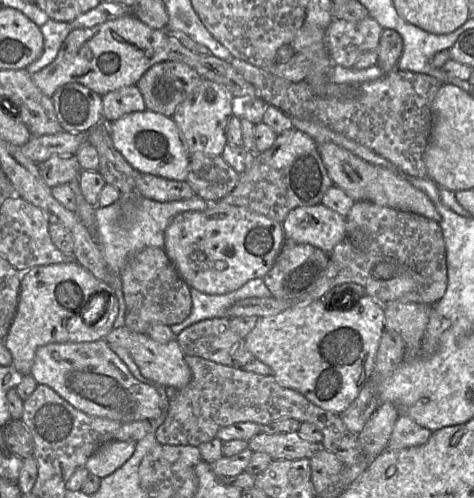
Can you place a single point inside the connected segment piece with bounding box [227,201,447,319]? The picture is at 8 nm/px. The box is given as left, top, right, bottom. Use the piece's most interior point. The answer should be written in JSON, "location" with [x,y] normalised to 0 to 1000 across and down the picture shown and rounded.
{"location":[831,512]}

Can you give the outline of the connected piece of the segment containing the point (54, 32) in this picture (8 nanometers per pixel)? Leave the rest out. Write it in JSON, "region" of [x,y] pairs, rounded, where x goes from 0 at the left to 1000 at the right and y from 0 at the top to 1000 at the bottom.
{"region":[[[101,38],[84,58],[91,72],[91,102],[80,118],[57,133],[57,141],[65,151],[105,129],[118,116],[133,82],[158,60],[156,52],[146,44],[110,38]]]}

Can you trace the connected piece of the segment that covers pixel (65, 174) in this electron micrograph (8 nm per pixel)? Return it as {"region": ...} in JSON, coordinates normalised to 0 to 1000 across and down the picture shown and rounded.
{"region":[[[112,313],[80,329],[84,353],[105,378],[127,369],[148,369],[165,359],[171,341],[162,317],[154,313]]]}

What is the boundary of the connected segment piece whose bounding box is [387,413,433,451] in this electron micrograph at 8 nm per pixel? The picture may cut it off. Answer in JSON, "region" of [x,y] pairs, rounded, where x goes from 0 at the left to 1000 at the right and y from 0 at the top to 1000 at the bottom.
{"region":[[[846,829],[833,849],[816,900],[840,906],[886,896],[903,886],[911,867],[880,851],[863,833]]]}

